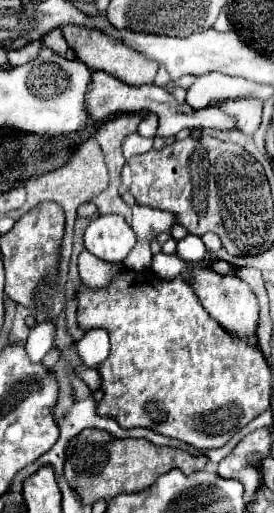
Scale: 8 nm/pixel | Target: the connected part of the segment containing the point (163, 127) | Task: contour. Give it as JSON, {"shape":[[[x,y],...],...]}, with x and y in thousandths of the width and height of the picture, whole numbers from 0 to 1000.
{"shape":[[[339,140],[339,160],[325,168],[318,183],[318,214],[332,218],[332,230],[347,234],[383,234],[405,226],[405,218],[507,218],[507,214],[544,214],[580,226],[580,253],[573,265],[639,265],[668,250],[777,250],[777,253],[858,253],[865,242],[843,234],[843,226],[814,222],[792,211],[741,211],[741,214],[704,214],[675,199],[646,199],[602,172],[580,172],[566,164],[529,164],[529,168],[471,168],[405,144],[383,140]]]}

